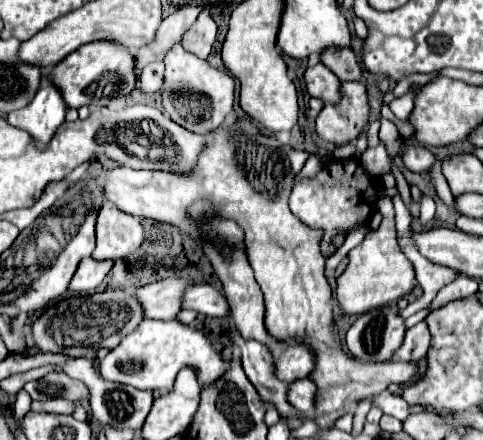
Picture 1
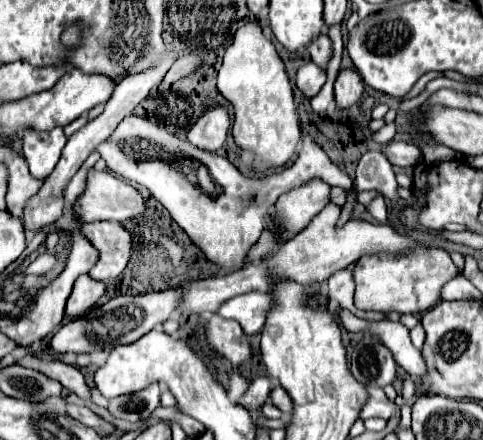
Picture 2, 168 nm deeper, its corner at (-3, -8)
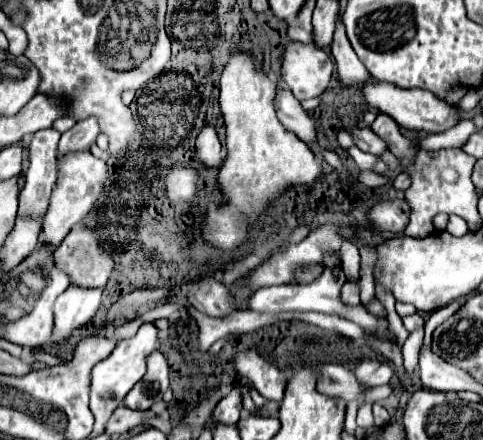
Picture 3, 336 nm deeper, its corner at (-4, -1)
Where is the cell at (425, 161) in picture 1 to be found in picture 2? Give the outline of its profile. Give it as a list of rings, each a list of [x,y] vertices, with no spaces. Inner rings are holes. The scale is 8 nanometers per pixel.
[[[401,140],[387,142],[381,152],[387,156],[387,160],[393,166],[415,166],[415,162],[419,160],[419,154],[421,154],[421,150],[415,144],[401,142]]]

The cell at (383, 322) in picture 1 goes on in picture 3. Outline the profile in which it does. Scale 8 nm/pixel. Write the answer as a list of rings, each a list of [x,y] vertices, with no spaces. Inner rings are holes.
[[[364,359],[358,363],[354,373],[356,373],[356,377],[360,377],[360,381],[364,381],[364,385],[376,387],[376,385],[390,383],[394,369],[390,363],[386,363],[382,359]]]

